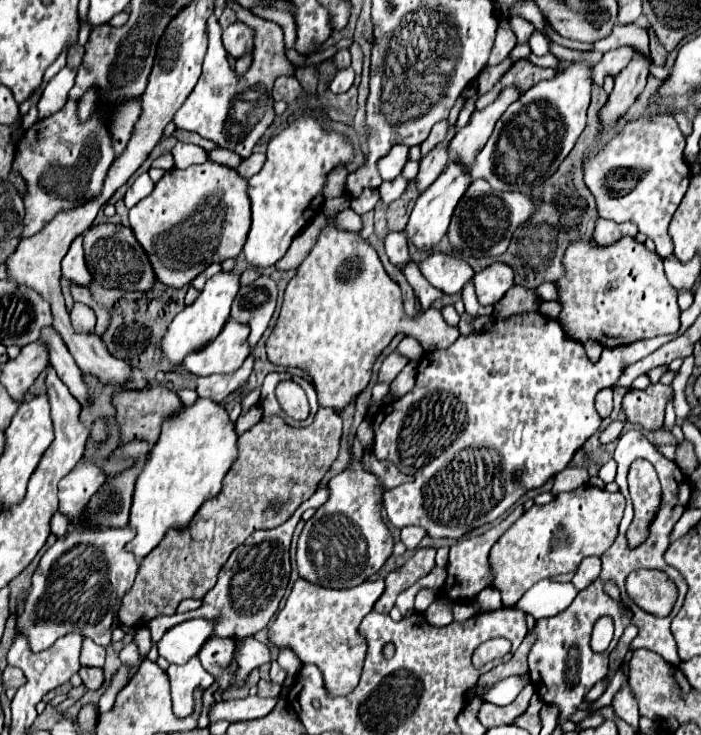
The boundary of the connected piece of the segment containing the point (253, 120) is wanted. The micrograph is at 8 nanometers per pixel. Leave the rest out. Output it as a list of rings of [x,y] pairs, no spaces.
[[[228,1],[230,7],[234,7],[240,21],[246,21],[254,29],[254,59],[250,69],[244,75],[237,75],[231,69],[222,45],[220,26],[216,26],[215,17],[210,17],[207,22],[208,47],[202,75],[194,87],[194,91],[188,95],[184,105],[174,115],[174,125],[184,131],[194,131],[204,139],[214,141],[220,149],[230,149],[242,159],[250,157],[252,147],[256,141],[264,135],[264,131],[274,121],[274,109],[272,109],[272,83],[280,75],[294,75],[292,63],[284,55],[284,35],[282,29],[272,23],[264,21],[256,15],[252,15],[248,9],[242,9],[238,3]]]

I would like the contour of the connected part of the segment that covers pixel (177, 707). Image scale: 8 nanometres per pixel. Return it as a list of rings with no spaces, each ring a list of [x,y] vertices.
[[[192,657],[184,665],[171,664],[166,671],[170,679],[172,693],[172,711],[176,717],[188,717],[194,711],[194,691],[208,689],[214,683],[198,658]]]

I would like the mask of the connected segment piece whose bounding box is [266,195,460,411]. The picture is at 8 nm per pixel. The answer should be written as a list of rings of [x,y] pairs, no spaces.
[[[348,195],[326,199],[322,213],[326,215],[328,223],[320,231],[306,259],[300,263],[298,273],[290,279],[284,293],[284,305],[282,305],[280,317],[276,321],[274,331],[270,333],[266,341],[266,353],[270,363],[282,365],[282,367],[306,369],[304,373],[314,383],[314,389],[318,393],[318,405],[330,407],[334,411],[342,411],[344,407],[348,407],[366,389],[372,377],[374,361],[386,349],[386,345],[392,341],[396,333],[408,333],[415,337],[425,353],[436,351],[436,349],[446,349],[450,343],[454,343],[460,337],[458,327],[446,325],[438,309],[430,307],[424,314],[415,317],[404,315],[400,287],[384,271],[374,247],[366,239],[362,239],[360,233],[350,233],[336,227],[334,223],[336,215],[344,211],[348,205],[350,205]]]

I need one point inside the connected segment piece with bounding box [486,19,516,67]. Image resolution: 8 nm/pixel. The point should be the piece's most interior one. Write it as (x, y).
(505, 39)

